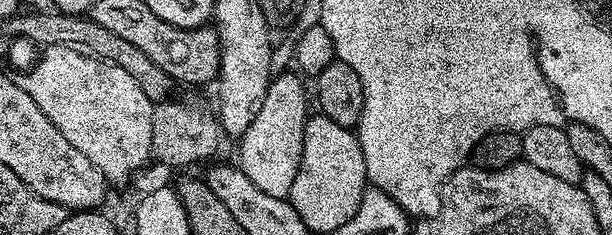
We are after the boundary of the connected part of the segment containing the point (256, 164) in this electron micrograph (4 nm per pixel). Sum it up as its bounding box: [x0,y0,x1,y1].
[235,75,311,199]

